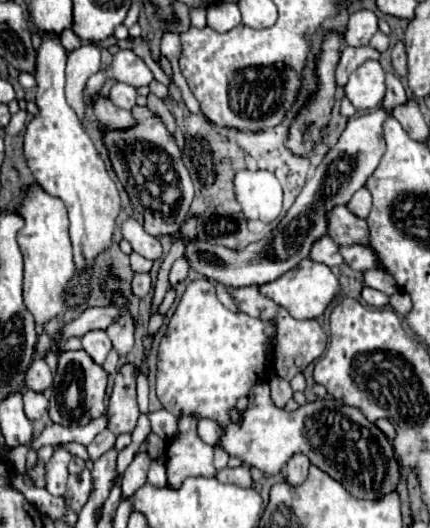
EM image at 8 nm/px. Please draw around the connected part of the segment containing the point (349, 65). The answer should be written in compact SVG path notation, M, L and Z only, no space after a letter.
M345 46L345 48L341 50L341 58L339 58L339 64L337 64L337 68L335 68L335 80L337 80L337 84L345 86L349 74L351 74L357 66L361 66L365 60L369 60L369 58L379 60L379 52L377 52L375 48L371 48L371 46L359 46L359 48Z

